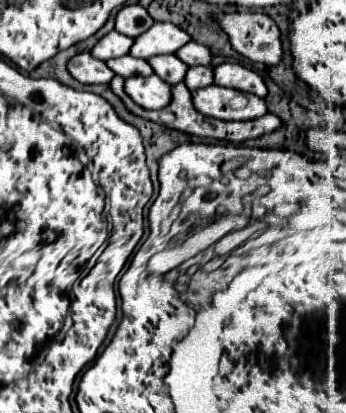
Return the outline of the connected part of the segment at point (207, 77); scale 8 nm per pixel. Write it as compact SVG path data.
M193 66L189 68L189 74L185 76L185 86L189 90L205 88L213 84L213 66Z

